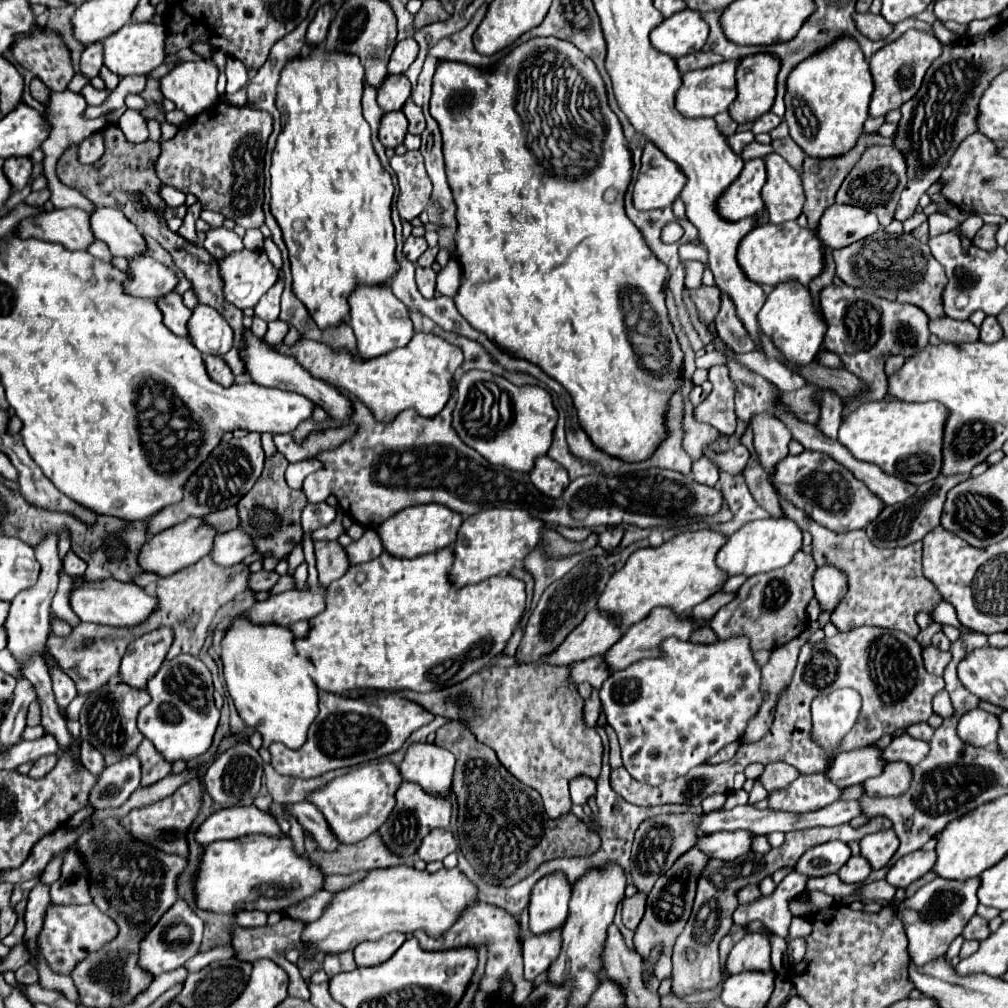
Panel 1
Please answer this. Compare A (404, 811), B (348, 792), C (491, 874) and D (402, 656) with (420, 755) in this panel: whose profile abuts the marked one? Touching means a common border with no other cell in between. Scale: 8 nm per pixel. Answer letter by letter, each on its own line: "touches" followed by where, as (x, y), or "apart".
A: touches (425, 791)
B: touches (400, 774)
C: touches (454, 762)
D: apart

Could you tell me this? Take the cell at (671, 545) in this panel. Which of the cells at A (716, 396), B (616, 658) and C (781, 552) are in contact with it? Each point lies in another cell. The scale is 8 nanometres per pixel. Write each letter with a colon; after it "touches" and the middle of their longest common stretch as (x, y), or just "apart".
A: apart
B: touches (657, 607)
C: touches (716, 562)

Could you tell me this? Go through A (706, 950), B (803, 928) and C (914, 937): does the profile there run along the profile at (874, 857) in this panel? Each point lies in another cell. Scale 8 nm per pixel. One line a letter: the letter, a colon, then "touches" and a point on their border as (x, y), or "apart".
A: touches (876, 831)
B: apart
C: apart

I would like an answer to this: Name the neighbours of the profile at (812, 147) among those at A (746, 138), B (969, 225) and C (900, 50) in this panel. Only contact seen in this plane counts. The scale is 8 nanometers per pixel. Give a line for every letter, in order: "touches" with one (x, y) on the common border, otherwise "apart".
A: apart
B: apart
C: touches (873, 86)

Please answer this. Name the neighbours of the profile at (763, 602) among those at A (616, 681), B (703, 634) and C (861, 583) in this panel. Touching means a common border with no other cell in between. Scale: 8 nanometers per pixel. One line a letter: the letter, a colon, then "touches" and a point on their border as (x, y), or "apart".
A: touches (739, 636)
B: touches (713, 631)
C: touches (814, 560)

